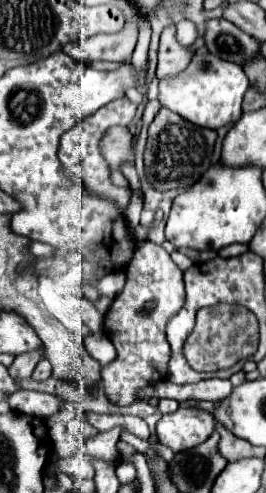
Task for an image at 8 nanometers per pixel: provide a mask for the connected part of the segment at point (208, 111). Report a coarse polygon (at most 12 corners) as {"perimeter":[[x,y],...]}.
{"perimeter":[[214,54],[160,80],[158,100],[218,130],[242,116],[248,76]]}

